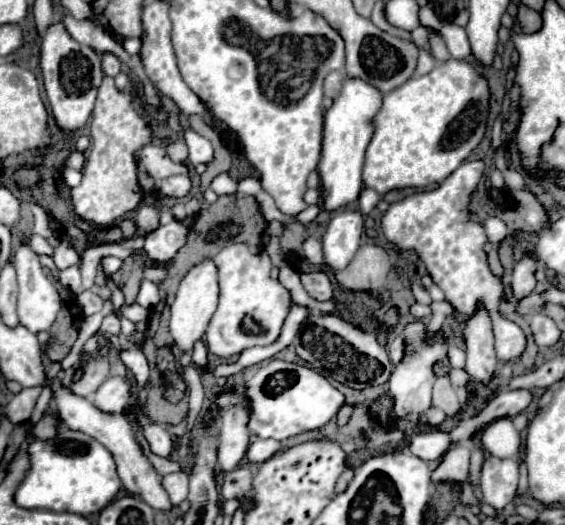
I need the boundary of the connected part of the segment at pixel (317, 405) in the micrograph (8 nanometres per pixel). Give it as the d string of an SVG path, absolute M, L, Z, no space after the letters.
M267 361L259 367L247 381L247 399L253 407L253 419L249 419L249 431L261 439L277 439L285 441L305 431L321 429L327 421L331 421L341 405L345 403L345 395L335 389L321 373L287 363L287 361Z

